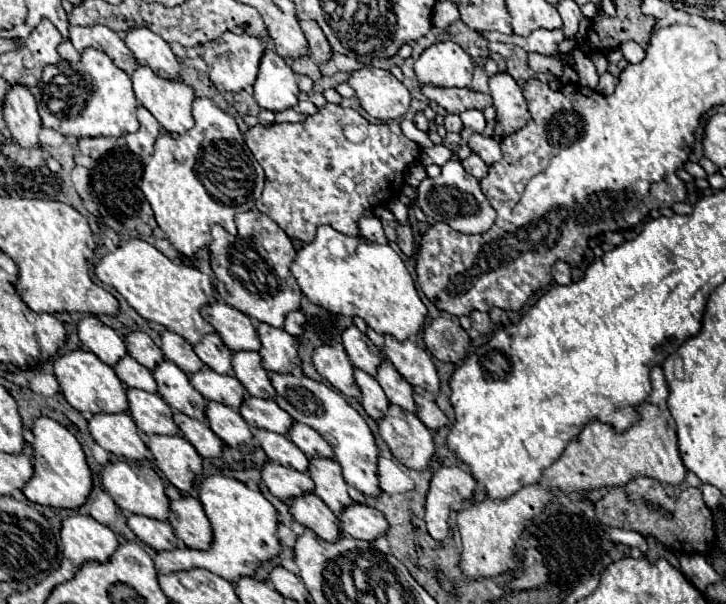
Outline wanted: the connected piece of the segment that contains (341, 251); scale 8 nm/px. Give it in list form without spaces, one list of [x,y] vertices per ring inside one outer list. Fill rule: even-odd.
[[[321,226],[317,230],[317,238],[307,244],[305,248],[301,248],[297,252],[297,260],[291,264],[291,272],[297,278],[301,292],[317,306],[325,306],[329,312],[333,314],[343,314],[343,316],[359,316],[367,322],[367,326],[371,326],[377,334],[391,334],[395,336],[399,342],[407,340],[409,336],[417,334],[425,322],[427,316],[427,308],[421,302],[413,278],[409,274],[409,270],[405,268],[403,260],[399,258],[399,254],[391,248],[391,246],[383,246],[377,242],[369,242],[363,236],[345,236],[339,234],[337,230],[333,230],[331,226]]]

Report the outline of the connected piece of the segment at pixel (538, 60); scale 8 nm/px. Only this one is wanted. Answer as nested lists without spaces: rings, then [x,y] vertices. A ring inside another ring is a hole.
[[[527,54],[527,66],[533,68],[535,72],[543,72],[543,74],[553,74],[553,76],[561,76],[563,64],[559,58],[551,58],[551,56],[541,56],[541,54]]]

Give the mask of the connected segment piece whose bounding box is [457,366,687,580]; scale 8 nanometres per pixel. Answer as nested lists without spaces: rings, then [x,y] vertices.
[[[659,366],[651,370],[651,386],[653,392],[649,394],[647,402],[639,406],[641,420],[623,434],[615,434],[607,424],[591,422],[579,434],[579,438],[565,448],[561,458],[553,466],[549,466],[549,470],[545,470],[543,478],[537,484],[523,486],[517,494],[501,502],[493,502],[487,494],[483,500],[473,498],[469,504],[465,504],[465,508],[457,512],[459,532],[463,538],[459,568],[465,580],[481,580],[499,576],[507,570],[515,570],[519,562],[513,548],[517,544],[517,538],[521,538],[521,530],[525,530],[525,526],[537,514],[541,514],[547,504],[551,504],[555,494],[569,496],[571,492],[597,490],[601,486],[625,488],[633,478],[639,476],[649,476],[659,480],[661,484],[671,486],[679,486],[683,482],[687,470],[679,456],[675,420],[667,408],[669,390]]]

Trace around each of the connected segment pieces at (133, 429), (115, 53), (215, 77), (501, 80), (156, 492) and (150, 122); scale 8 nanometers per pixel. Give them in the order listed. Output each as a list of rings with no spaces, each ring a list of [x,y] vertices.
[[[95,414],[89,418],[89,432],[99,446],[119,458],[149,458],[149,448],[129,414]]]
[[[71,26],[71,44],[83,52],[85,48],[97,48],[105,52],[123,72],[131,74],[137,68],[137,60],[133,58],[133,52],[125,46],[123,38],[119,38],[117,32],[109,30],[107,26]]]
[[[225,32],[221,38],[207,42],[203,60],[207,62],[211,82],[215,86],[223,86],[229,92],[241,92],[241,90],[251,88],[257,78],[257,66],[261,62],[261,54],[265,54],[267,48],[269,48],[269,42],[265,42],[263,38],[245,34],[245,32],[241,32],[241,34]]]
[[[499,72],[497,76],[489,78],[493,106],[497,110],[497,124],[495,136],[505,138],[517,130],[521,130],[529,120],[527,100],[523,96],[521,86],[513,80],[511,74]]]
[[[113,460],[109,462],[103,472],[101,472],[101,480],[105,490],[109,492],[109,496],[115,500],[115,504],[121,510],[133,512],[133,514],[141,514],[147,518],[155,518],[155,520],[167,520],[169,518],[169,498],[165,494],[165,484],[161,480],[161,476],[141,464],[133,464],[127,460]]]
[[[143,106],[137,108],[137,118],[139,118],[139,130],[135,134],[127,134],[127,146],[129,150],[139,156],[139,158],[149,158],[153,154],[153,144],[157,140],[157,136],[161,134],[161,126],[159,122],[153,118],[153,114],[149,114],[149,110],[145,110]]]

